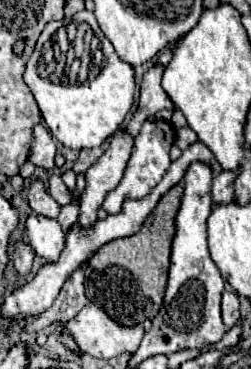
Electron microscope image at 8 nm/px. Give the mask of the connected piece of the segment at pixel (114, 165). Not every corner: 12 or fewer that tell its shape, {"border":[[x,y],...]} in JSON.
{"border":[[118,130],[86,170],[82,226],[94,224],[104,196],[118,186],[134,138]]}

